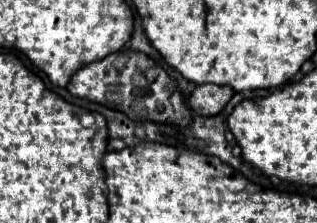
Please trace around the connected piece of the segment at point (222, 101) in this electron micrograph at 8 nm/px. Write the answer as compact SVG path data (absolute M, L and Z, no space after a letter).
M203 84L193 90L189 98L189 106L199 116L215 116L225 108L225 104L231 100L233 94L235 92L229 86Z

